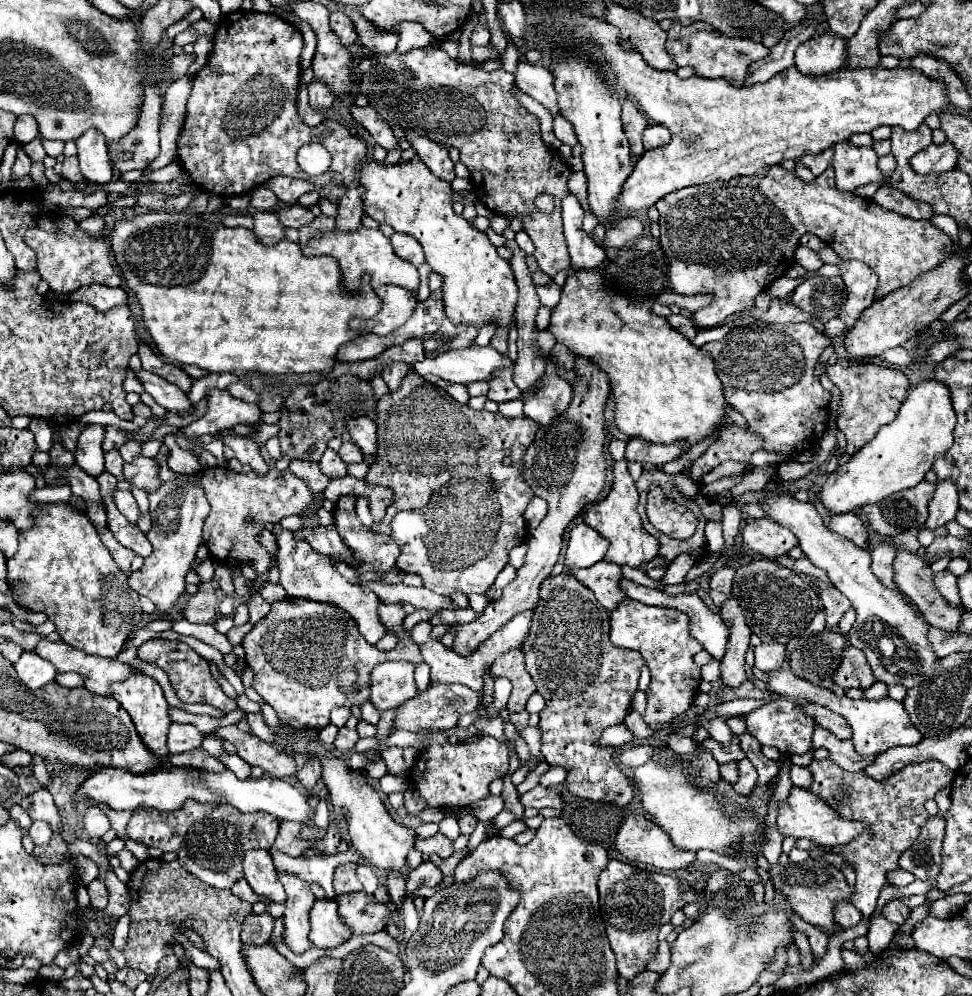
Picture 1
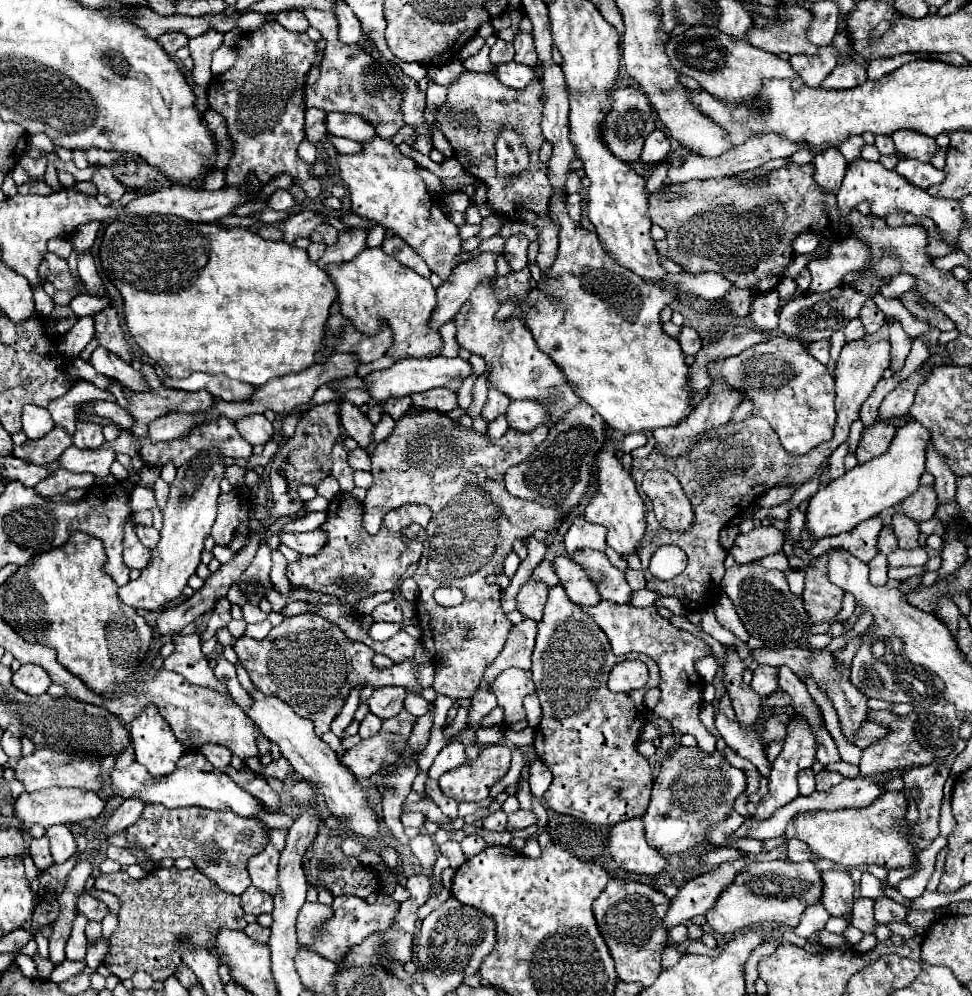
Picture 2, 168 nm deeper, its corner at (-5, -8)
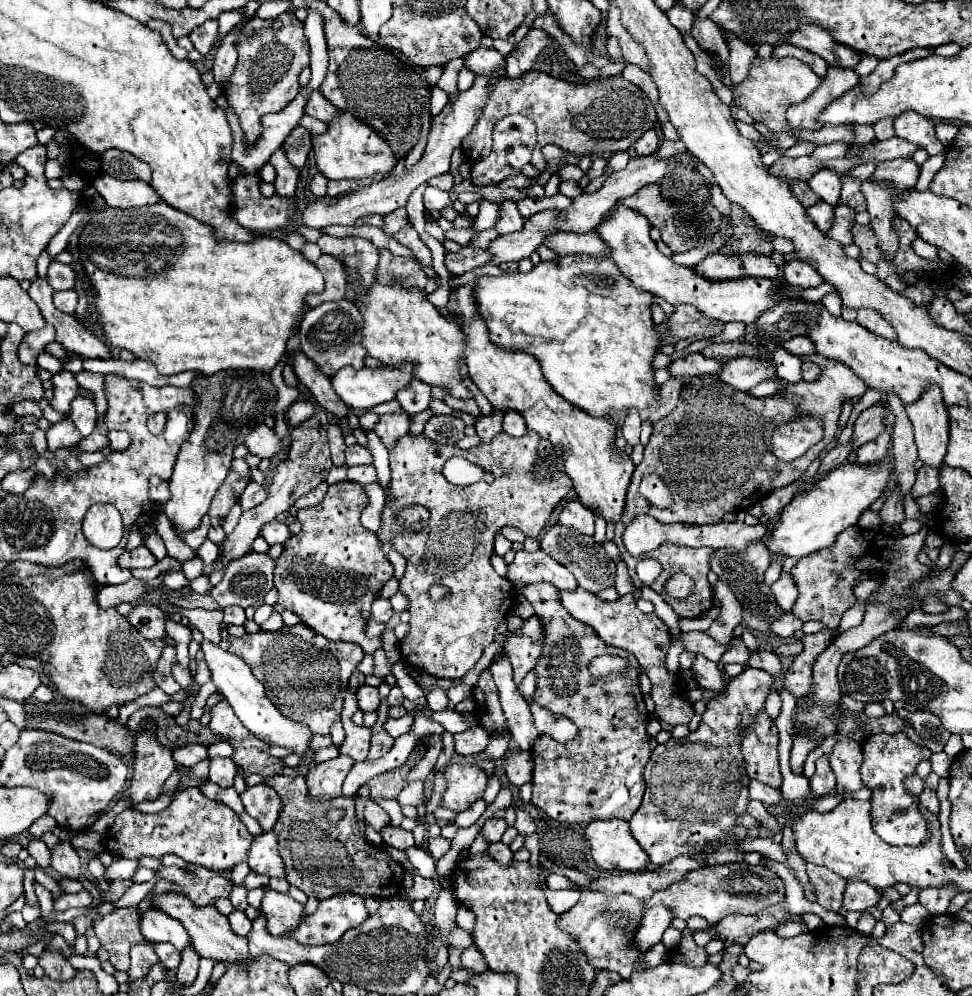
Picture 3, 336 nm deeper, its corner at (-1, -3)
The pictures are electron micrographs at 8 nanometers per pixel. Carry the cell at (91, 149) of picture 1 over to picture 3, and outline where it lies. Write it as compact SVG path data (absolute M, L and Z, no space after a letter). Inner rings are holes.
M101 173L95 181L93 187L97 193L107 201L109 207L145 207L145 205L155 205L161 201L161 197L155 193L155 189L149 183L143 181L119 181L109 177L107 173Z

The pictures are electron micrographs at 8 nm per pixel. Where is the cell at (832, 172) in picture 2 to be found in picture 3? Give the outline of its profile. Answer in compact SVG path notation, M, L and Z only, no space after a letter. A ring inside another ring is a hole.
M821 169L809 179L809 187L829 205L839 205L839 195L841 195L841 179L835 171L831 169Z

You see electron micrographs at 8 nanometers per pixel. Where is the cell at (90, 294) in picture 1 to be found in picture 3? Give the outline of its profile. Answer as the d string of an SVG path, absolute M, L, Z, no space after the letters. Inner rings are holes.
M71 289L71 291L55 291L53 295L53 305L63 311L63 313L69 313L73 315L75 313L75 307L77 307L77 293Z

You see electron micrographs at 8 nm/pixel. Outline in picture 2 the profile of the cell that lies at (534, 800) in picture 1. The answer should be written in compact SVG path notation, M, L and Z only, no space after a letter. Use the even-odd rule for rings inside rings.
M517 810L513 814L509 814L509 822L507 822L507 830L519 830L519 828L527 828L531 824L537 824L537 816L533 810Z

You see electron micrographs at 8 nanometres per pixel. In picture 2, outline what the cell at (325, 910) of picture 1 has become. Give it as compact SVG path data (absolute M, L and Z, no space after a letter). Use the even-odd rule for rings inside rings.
M305 902L299 912L299 918L297 918L299 944L303 944L303 946L311 944L311 940L315 940L319 928L323 926L323 920L331 918L331 912L333 912L331 906L325 906L319 902L315 902L315 904Z

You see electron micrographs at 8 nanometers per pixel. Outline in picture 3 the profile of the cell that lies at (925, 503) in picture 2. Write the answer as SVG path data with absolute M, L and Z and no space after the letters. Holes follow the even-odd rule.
M923 465L917 471L917 481L913 485L913 497L929 495L929 493L935 493L937 489L939 489L939 467Z

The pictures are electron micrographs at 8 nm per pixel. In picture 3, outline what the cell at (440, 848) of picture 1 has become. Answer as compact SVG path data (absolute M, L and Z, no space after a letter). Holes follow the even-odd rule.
M387 825L387 827L383 827L379 833L381 833L383 841L385 841L387 845L395 847L395 849L405 851L405 849L409 849L409 847L413 847L413 845L415 845L415 843L413 843L413 835L411 835L409 831L403 831L401 827Z

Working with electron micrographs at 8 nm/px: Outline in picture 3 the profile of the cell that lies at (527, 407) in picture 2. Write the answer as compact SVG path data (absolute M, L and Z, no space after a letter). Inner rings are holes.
M511 411L505 413L505 417L503 417L503 431L509 433L511 437L523 437L525 431L527 431L527 427L523 423L523 417L517 415L515 411L513 413Z

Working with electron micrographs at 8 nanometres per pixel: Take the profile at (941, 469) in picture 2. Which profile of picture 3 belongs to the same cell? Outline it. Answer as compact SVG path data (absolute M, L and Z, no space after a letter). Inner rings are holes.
M933 383L927 387L927 391L915 403L905 405L905 411L915 429L919 459L925 465L941 467L949 443L949 427L939 385Z

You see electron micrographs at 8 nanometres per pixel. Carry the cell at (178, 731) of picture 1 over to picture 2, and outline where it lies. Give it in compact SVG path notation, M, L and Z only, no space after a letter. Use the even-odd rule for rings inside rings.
M203 744L203 746L195 748L193 752L203 754L215 766L215 770L219 770L219 772L223 772L225 766L231 762L231 752L223 746L219 746L219 744Z

